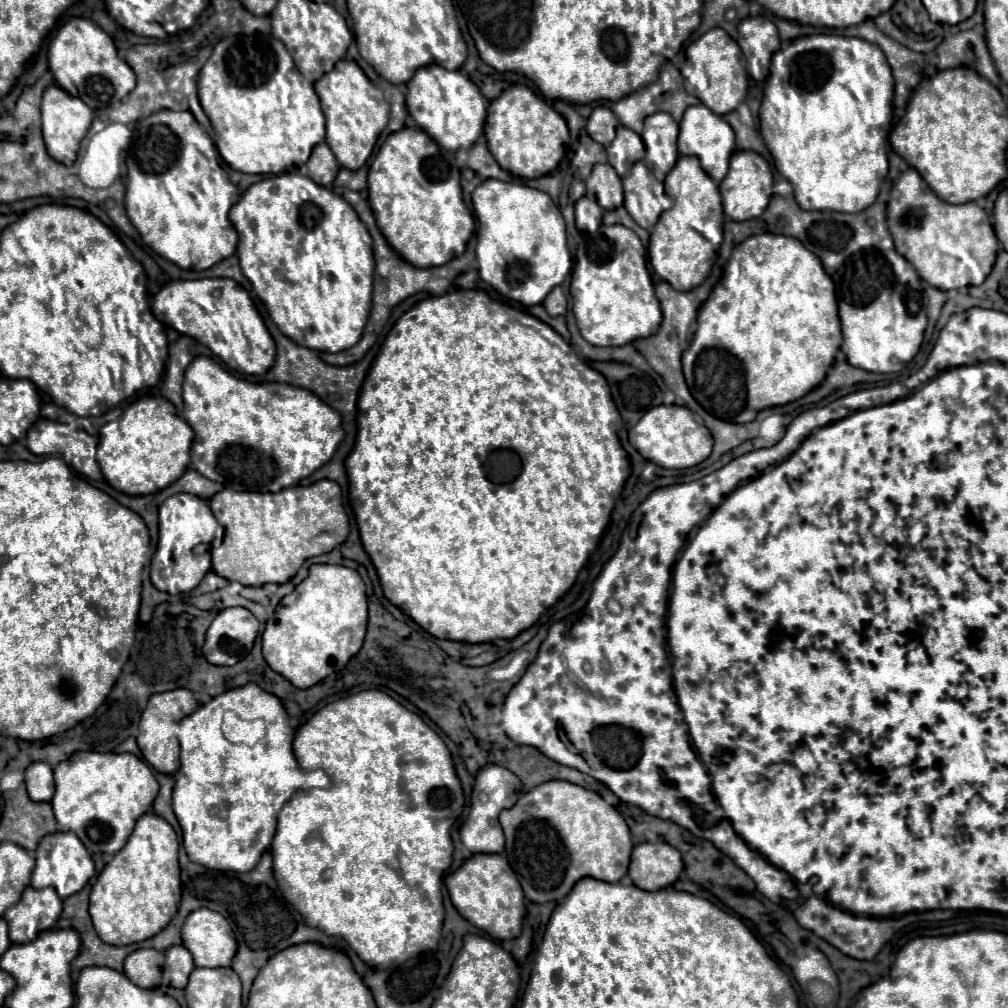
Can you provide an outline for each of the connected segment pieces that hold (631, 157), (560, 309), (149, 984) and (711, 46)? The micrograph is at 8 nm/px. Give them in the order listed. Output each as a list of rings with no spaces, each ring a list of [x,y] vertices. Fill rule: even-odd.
[[[619,126],[617,128],[617,138],[607,146],[607,156],[609,164],[617,170],[619,176],[625,176],[635,162],[639,162],[645,154],[643,140],[637,132]]]
[[[557,286],[555,290],[551,290],[551,294],[547,294],[547,298],[543,300],[543,306],[545,310],[551,314],[551,316],[561,316],[567,312],[567,298],[563,294],[563,290]]]
[[[139,948],[125,958],[125,976],[139,988],[157,988],[161,984],[163,952]]]
[[[711,28],[687,46],[687,60],[691,64],[687,64],[687,68],[681,68],[681,74],[691,84],[687,86],[687,92],[697,96],[715,114],[729,114],[745,100],[747,72],[741,64],[740,52],[737,42],[721,28]]]

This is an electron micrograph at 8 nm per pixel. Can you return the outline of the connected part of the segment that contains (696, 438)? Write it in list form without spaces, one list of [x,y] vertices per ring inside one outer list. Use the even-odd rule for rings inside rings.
[[[655,406],[629,430],[631,446],[645,458],[663,468],[691,468],[703,462],[713,448],[713,436],[707,426],[685,406]]]

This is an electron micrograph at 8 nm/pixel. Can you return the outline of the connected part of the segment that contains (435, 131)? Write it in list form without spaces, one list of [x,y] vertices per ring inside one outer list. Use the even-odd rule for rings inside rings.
[[[423,66],[407,82],[407,110],[413,120],[445,150],[471,148],[481,136],[487,115],[487,100],[479,88],[459,70],[451,72],[441,66]]]

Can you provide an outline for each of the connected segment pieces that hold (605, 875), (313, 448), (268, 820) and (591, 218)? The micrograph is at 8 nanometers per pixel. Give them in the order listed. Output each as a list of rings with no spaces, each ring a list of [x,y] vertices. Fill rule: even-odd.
[[[543,782],[525,792],[515,806],[499,814],[505,832],[505,856],[531,902],[561,900],[585,876],[619,882],[631,860],[631,834],[623,816],[599,794],[571,782]]]
[[[197,356],[185,370],[183,420],[195,430],[191,468],[205,478],[239,492],[279,492],[311,476],[327,464],[343,440],[341,414],[331,410],[311,390],[287,382],[249,382],[227,372],[209,356]]]
[[[249,682],[211,698],[207,704],[199,706],[195,714],[189,714],[179,722],[177,738],[181,742],[181,768],[175,774],[173,810],[181,824],[183,846],[191,862],[211,870],[253,870],[263,852],[271,846],[283,804],[289,802],[297,790],[331,786],[329,776],[319,774],[317,778],[309,778],[299,768],[291,750],[295,730],[287,720],[283,702],[255,682]],[[237,714],[263,720],[243,720]],[[221,718],[223,732],[219,732]]]
[[[583,196],[579,202],[575,202],[575,224],[581,232],[593,234],[601,226],[601,216],[603,208],[595,200]]]

